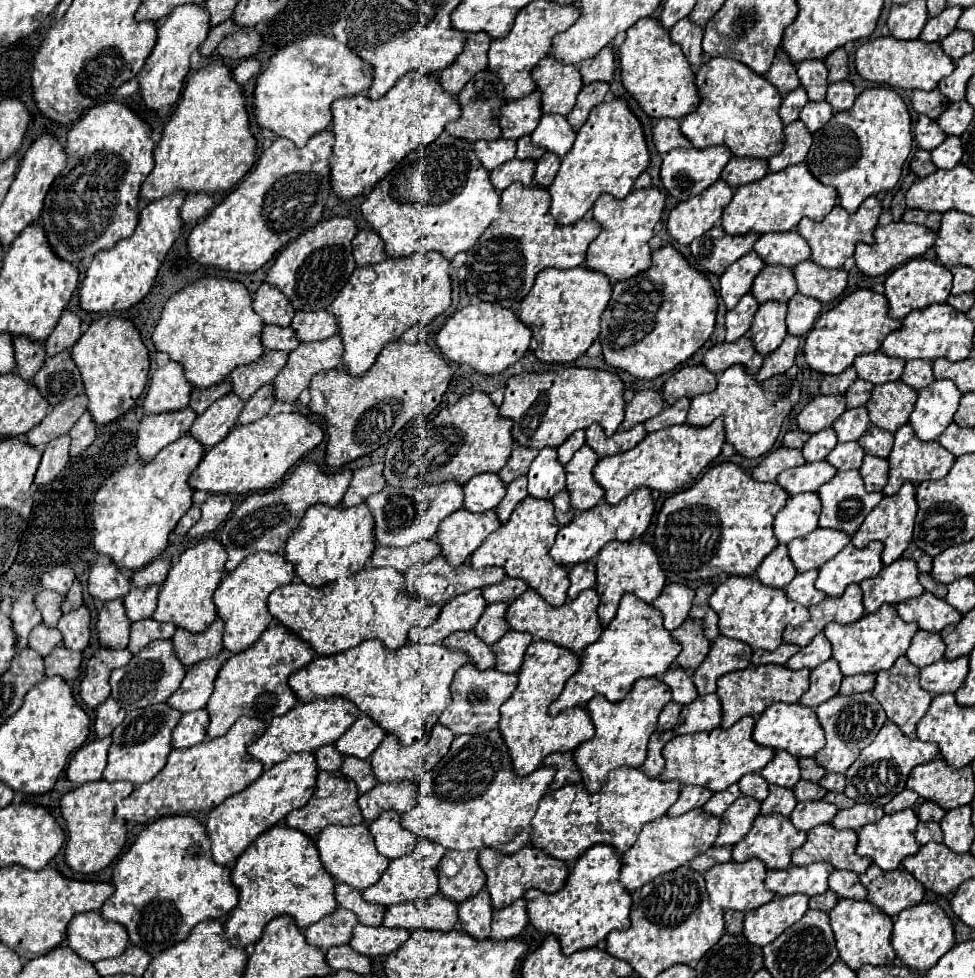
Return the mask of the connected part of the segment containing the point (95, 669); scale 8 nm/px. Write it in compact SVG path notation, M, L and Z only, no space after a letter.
M99 649L87 663L85 677L81 681L81 699L87 707L95 709L109 697L109 675L115 667L123 667L131 661L131 653L127 649L111 651L111 649Z

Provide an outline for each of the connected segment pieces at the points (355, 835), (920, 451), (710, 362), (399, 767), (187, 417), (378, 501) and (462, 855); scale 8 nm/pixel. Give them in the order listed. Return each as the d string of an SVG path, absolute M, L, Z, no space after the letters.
M329 825L319 833L317 839L317 851L323 867L335 881L347 883L349 887L355 887L357 891L365 891L367 887L375 885L383 871L387 869L389 861L379 855L379 851L373 845L371 833L367 825L349 825L349 827L339 827L339 825Z
M903 425L895 433L893 451L887 457L887 461L889 461L889 481L883 489L883 495L895 495L905 481L911 481L913 485L917 485L917 483L923 483L927 479L943 479L949 473L949 469L953 467L955 457L949 451L945 451L937 441L929 441L929 443L919 441L915 437L913 429L909 425Z
M741 337L733 343L721 343L711 347L703 357L703 367L707 367L711 373L723 373L725 369L733 365L743 365L747 373L757 373L763 363L763 355L759 355L749 337Z
M437 723L433 727L433 733L427 741L417 741L409 747L399 745L393 735L385 735L385 739L379 743L375 753L371 755L371 771L379 783L397 783L397 781L415 783L419 779L419 775L423 775L425 771L431 771L431 767L435 767L435 763L439 763L439 759L449 751L451 743L453 743L453 733L447 727L443 727L441 723Z
M191 409L163 415L149 415L147 419L143 419L135 441L139 461L149 463L163 447L185 435L195 419L197 415Z
M441 483L423 489L399 489L385 487L383 491L367 499L367 507L373 513L373 533L379 545L407 547L411 543L431 539L439 523L453 511L463 507L463 487L459 483Z
M447 851L439 863L439 893L453 903L475 897L485 887L477 851Z

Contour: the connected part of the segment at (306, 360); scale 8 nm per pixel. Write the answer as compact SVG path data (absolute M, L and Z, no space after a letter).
M339 335L325 341L301 343L289 353L285 367L273 379L273 399L277 403L295 403L299 393L309 387L309 381L319 371L339 369L343 355L343 343Z

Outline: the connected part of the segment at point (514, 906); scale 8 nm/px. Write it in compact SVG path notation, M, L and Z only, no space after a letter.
M517 899L511 905L493 913L489 939L495 939L495 941L515 939L527 927L527 923L529 923L529 919L527 919L527 911L525 911L525 899Z

